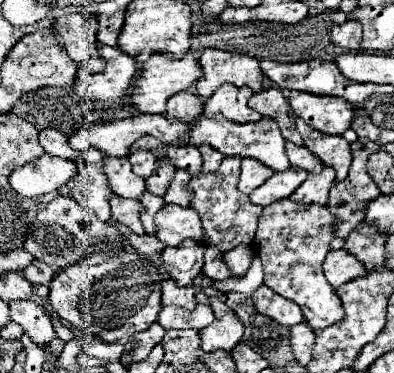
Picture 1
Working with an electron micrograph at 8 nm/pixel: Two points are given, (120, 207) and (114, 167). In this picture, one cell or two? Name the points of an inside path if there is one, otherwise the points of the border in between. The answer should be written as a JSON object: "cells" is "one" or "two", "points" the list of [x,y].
{"cells":"two","points":[[114,194],[119,195],[119,197],[126,197],[139,200]]}

